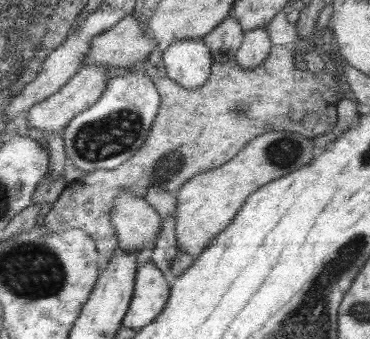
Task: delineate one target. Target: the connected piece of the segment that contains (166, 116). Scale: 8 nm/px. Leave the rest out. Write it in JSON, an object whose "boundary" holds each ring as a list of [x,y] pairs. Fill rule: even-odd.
{"boundary":[[[292,43],[273,45],[269,56],[254,68],[240,66],[235,58],[227,62],[214,62],[207,82],[199,88],[183,88],[169,77],[151,78],[160,94],[160,107],[143,146],[121,166],[113,170],[84,173],[81,178],[67,184],[59,198],[52,203],[51,211],[45,214],[44,226],[53,232],[70,229],[85,231],[95,242],[100,257],[99,265],[103,269],[117,253],[116,232],[111,226],[109,215],[119,193],[127,191],[135,197],[144,198],[147,188],[153,186],[172,193],[178,192],[190,178],[225,164],[255,136],[267,131],[293,131],[310,139],[329,131],[336,132],[338,102],[341,98],[351,98],[351,92],[330,68],[318,75],[297,69],[291,62],[294,52]],[[337,92],[342,92],[343,97],[337,95]]]}

